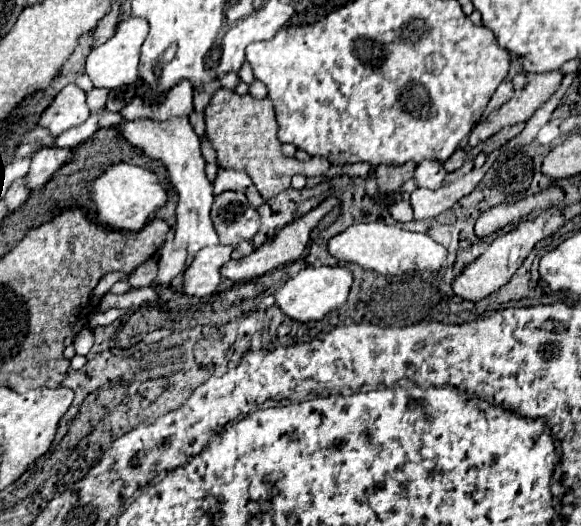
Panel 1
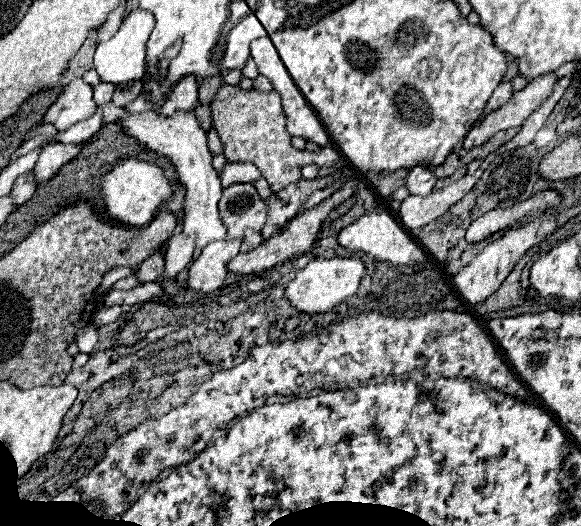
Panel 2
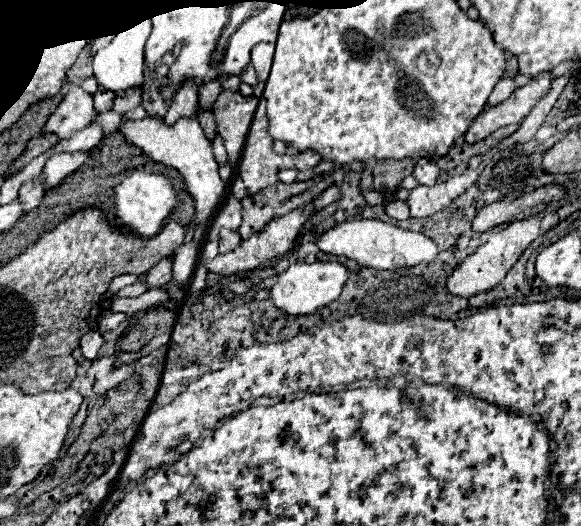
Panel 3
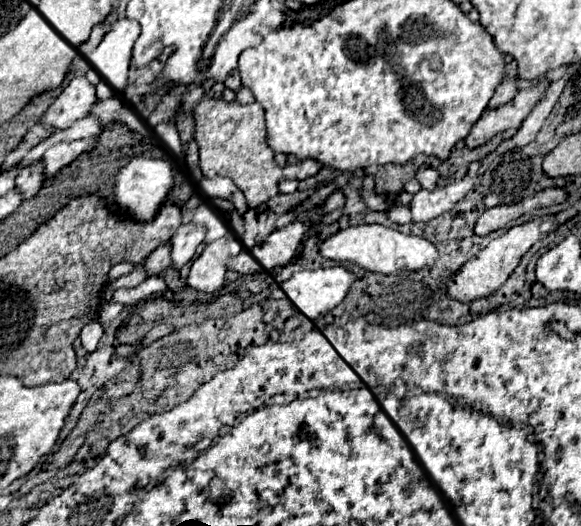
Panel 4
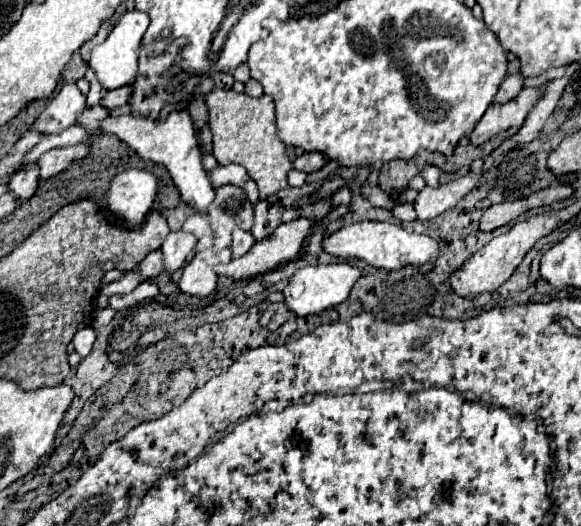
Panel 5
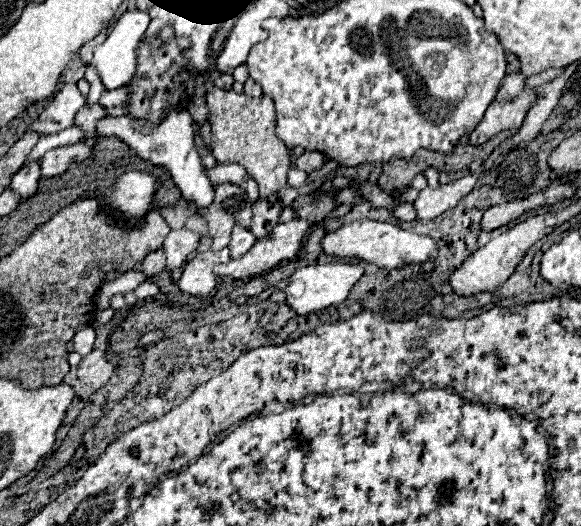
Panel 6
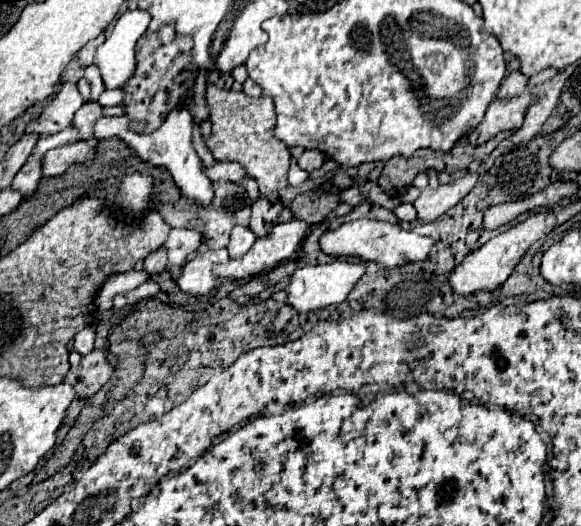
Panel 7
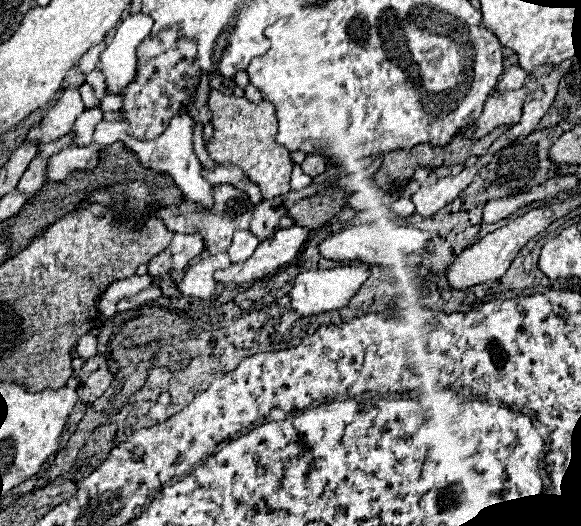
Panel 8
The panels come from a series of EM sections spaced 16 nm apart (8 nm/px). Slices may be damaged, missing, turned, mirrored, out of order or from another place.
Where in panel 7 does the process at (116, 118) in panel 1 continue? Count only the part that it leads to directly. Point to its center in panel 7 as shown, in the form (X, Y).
(85, 119)

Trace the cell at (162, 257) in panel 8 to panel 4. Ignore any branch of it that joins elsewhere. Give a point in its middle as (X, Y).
(157, 263)

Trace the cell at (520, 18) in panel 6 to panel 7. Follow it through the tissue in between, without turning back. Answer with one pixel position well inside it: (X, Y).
(548, 1)

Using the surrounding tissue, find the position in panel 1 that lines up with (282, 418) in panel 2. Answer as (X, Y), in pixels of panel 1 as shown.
(276, 423)

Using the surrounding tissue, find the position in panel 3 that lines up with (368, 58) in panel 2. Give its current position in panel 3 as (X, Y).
(366, 50)

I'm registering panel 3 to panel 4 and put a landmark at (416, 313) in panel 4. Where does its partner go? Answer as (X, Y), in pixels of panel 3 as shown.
(413, 307)

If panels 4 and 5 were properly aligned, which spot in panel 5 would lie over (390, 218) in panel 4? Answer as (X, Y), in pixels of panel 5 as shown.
(393, 215)

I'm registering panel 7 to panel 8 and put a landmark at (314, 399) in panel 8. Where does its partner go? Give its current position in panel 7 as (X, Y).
(312, 394)

